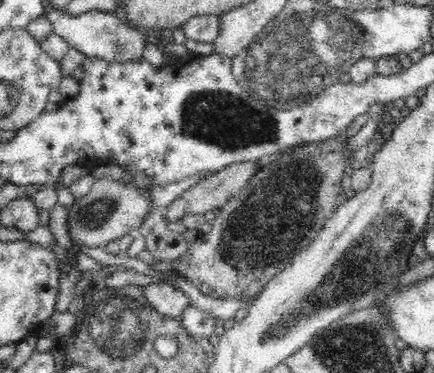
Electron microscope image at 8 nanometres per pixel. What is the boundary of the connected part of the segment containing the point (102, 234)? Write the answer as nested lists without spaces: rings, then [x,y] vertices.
[[[105,176],[95,179],[90,193],[69,205],[68,228],[72,236],[72,245],[106,248],[110,241],[129,233],[132,227],[142,225],[150,215],[152,196],[146,188],[132,188],[131,183]]]

